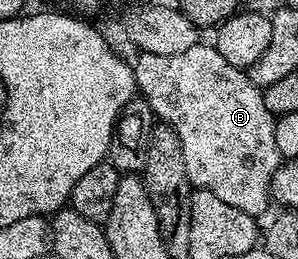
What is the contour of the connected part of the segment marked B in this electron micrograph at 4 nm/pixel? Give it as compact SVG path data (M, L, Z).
M198 43L190 51L178 55L140 53L132 65L139 96L152 109L153 118L173 129L182 143L182 159L186 159L186 175L196 189L205 189L218 199L259 218L270 206L274 171L282 164L276 142L276 122L266 107L261 86L255 85L247 72L222 59L215 44Z

